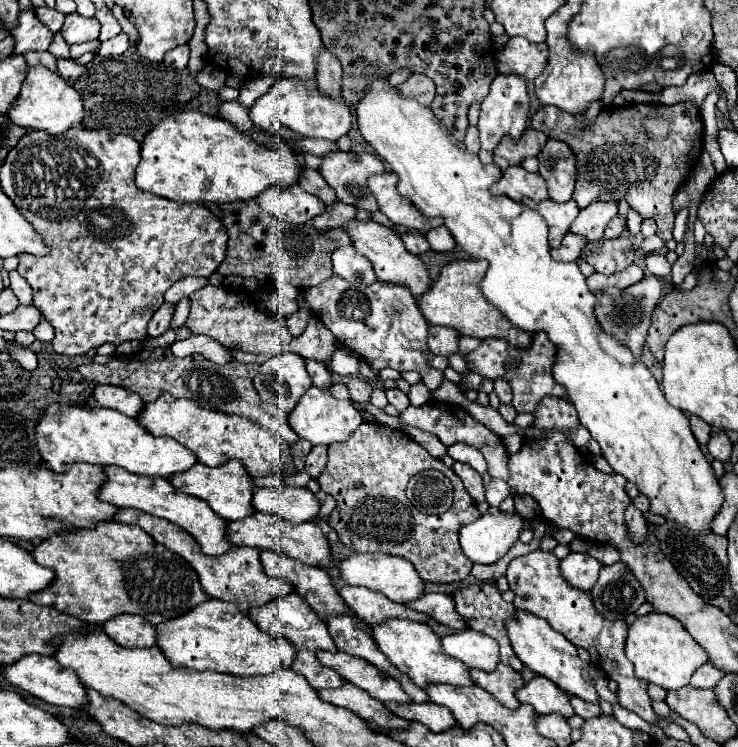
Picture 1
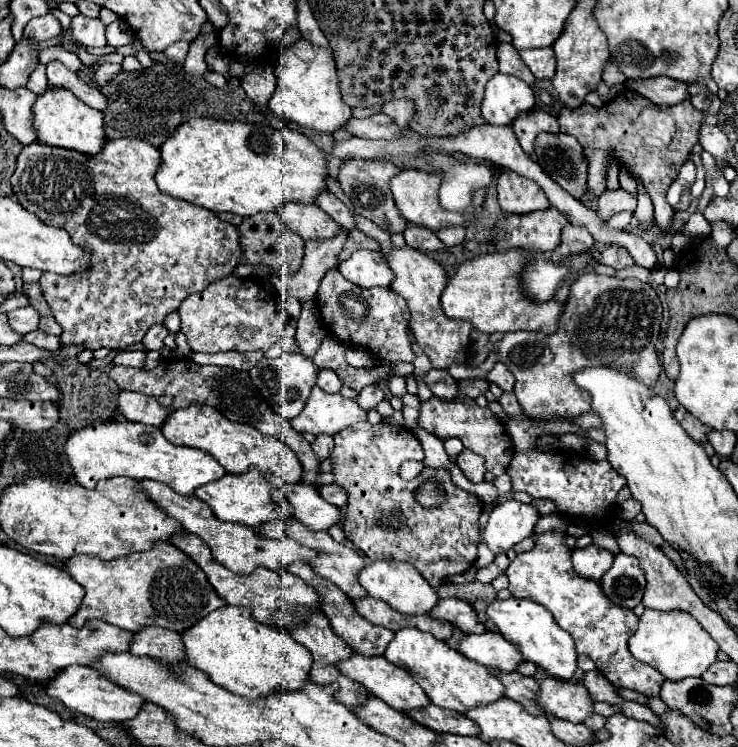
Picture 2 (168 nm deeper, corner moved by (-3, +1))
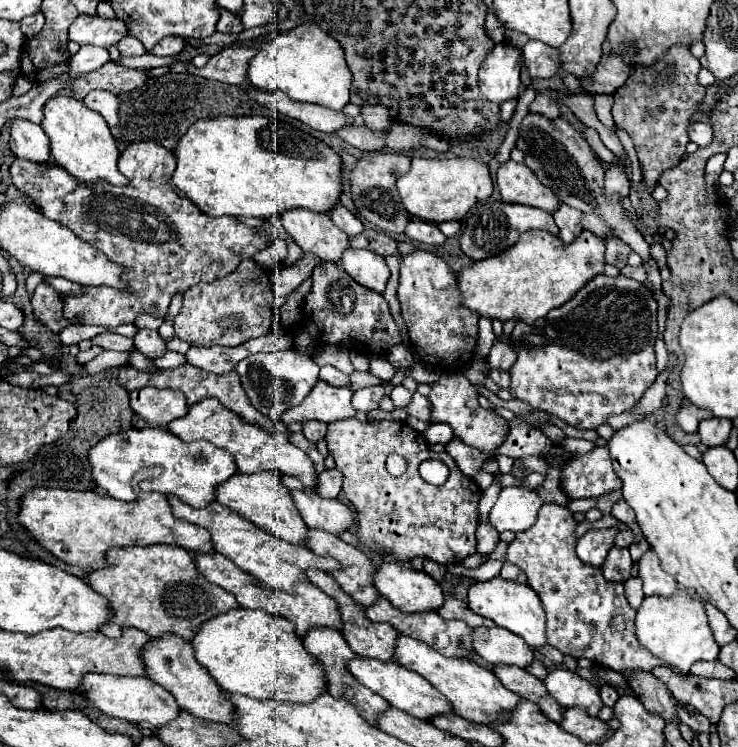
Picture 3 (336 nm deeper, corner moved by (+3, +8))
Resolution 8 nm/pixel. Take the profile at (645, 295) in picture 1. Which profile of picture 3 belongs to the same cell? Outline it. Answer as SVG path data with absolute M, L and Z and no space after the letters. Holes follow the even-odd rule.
M600 274L564 306L550 310L542 322L536 322L534 326L524 322L516 324L512 342L518 360L510 368L510 392L514 398L524 400L538 410L556 414L578 430L596 430L608 420L608 416L632 410L648 386L654 384L658 376L654 354L656 334L656 300L652 298L652 292L636 280L624 276L608 278Z

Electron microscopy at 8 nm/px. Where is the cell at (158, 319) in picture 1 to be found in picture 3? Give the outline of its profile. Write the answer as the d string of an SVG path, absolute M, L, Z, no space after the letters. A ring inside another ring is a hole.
M138 330L134 336L136 350L142 352L148 360L156 360L166 352L166 342L160 338L156 330Z

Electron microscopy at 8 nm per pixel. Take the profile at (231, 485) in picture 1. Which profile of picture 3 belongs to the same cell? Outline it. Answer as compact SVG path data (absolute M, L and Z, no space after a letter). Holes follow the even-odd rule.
M264 470L258 474L240 474L240 472L234 474L230 480L226 480L224 484L218 486L216 500L220 504L232 508L234 512L238 512L242 518L252 520L258 528L266 528L290 544L306 546L308 528L306 528L304 520L300 518L300 514L292 502L290 490L282 482L282 476L276 474L274 470Z

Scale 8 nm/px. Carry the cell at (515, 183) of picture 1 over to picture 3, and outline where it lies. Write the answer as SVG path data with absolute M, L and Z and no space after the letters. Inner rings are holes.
M508 160L498 168L496 184L500 188L504 202L516 202L540 208L544 212L556 212L560 200L554 196L554 192L546 186L542 186L534 172L526 164L518 164L514 160Z

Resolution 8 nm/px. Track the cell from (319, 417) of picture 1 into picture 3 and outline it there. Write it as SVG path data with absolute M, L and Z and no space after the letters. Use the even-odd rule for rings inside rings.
M322 380L316 382L312 392L302 400L302 404L290 408L284 416L284 424L292 422L308 422L308 420L320 420L320 422L336 422L344 418L352 418L356 410L350 404L352 390L350 388L336 388Z

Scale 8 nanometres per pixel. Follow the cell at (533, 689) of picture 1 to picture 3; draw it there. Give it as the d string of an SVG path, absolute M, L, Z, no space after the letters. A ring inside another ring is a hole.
M556 668L548 674L544 684L546 684L548 694L552 698L556 698L556 702L560 706L564 706L564 708L584 706L590 716L598 716L598 712L602 708L598 686L580 678L576 672L568 670L568 668Z

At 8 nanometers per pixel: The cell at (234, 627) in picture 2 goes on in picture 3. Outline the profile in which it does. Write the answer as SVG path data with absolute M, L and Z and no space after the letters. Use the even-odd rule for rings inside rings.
M236 608L208 620L196 634L192 648L196 660L210 672L218 686L232 694L310 704L326 692L324 668L304 650L302 640L294 632L294 624L266 610Z

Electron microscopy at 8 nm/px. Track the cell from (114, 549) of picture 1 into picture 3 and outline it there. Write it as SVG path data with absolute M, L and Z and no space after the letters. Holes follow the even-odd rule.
M132 546L132 548L112 548L108 552L110 568L102 568L88 576L92 590L110 600L114 608L114 618L102 628L106 636L122 636L122 628L138 628L152 638L162 638L164 634L176 634L186 642L192 642L200 624L228 610L238 608L236 598L210 584L208 600L208 580L200 576L194 554L176 546Z

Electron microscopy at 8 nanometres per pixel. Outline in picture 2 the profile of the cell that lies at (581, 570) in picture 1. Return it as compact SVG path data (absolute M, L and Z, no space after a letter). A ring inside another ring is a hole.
M588 545L584 549L572 551L574 571L578 575L582 575L584 579L600 581L602 575L610 569L612 561L614 561L614 555L602 547L596 547L596 545Z

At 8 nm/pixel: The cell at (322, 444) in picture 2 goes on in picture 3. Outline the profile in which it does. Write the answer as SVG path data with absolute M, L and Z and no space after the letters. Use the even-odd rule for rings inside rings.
M310 420L304 424L304 436L310 440L310 442L318 442L326 436L326 424L324 422L318 422L318 420Z

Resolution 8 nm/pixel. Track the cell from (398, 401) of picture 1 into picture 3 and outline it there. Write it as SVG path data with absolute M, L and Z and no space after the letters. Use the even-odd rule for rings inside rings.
M414 392L414 398L406 406L406 410L408 410L410 416L416 416L422 422L430 422L430 400L424 398L424 396L420 396L418 392Z

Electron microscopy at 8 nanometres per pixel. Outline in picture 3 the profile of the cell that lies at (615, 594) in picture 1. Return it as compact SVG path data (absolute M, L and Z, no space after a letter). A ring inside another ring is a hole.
M612 548L610 554L606 556L606 562L602 566L606 580L610 582L624 582L630 578L630 568L632 568L632 558L628 548Z

